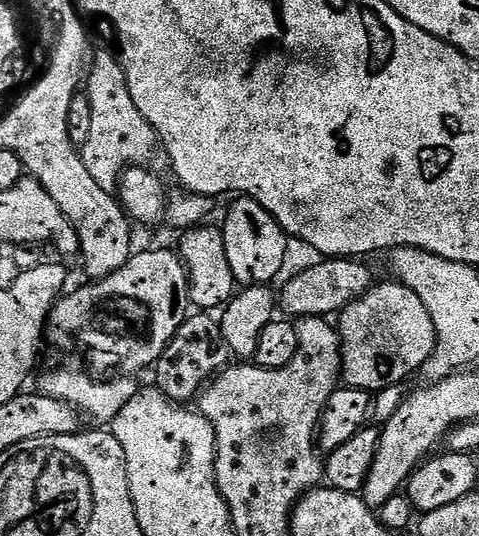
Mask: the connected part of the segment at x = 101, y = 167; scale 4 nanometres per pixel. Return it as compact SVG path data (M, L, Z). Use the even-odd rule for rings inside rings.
M115 53L98 54L91 59L90 69L86 74L91 133L82 153L86 168L90 176L94 176L95 182L101 188L115 191L125 177L124 170L131 166L144 166L155 156L156 150L158 154L158 135L146 116L138 112L138 104L134 104L134 96L130 96L130 88L126 84L119 57Z

